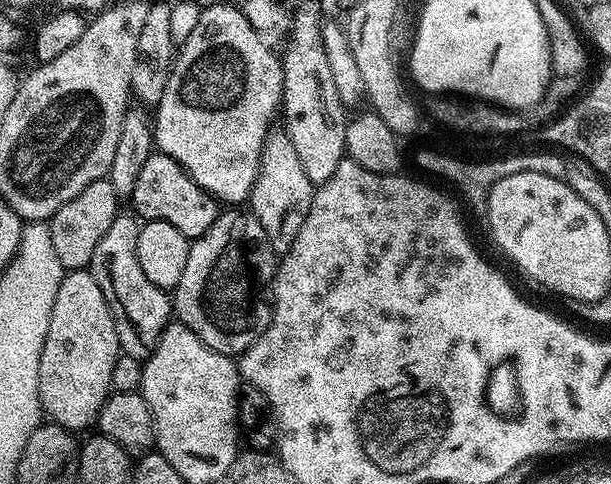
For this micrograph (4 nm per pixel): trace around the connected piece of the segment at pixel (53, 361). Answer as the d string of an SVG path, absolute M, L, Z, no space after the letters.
M88 269L66 272L51 307L43 355L39 355L39 403L52 424L70 431L85 429L97 420L111 392L111 370L122 356L119 335L107 299Z

